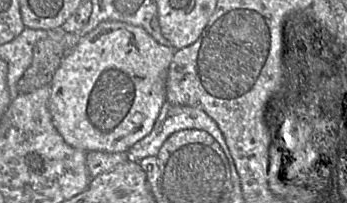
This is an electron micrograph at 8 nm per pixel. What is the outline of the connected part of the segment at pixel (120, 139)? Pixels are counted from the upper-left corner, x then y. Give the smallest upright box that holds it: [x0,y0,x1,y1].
[49,21,174,152]

